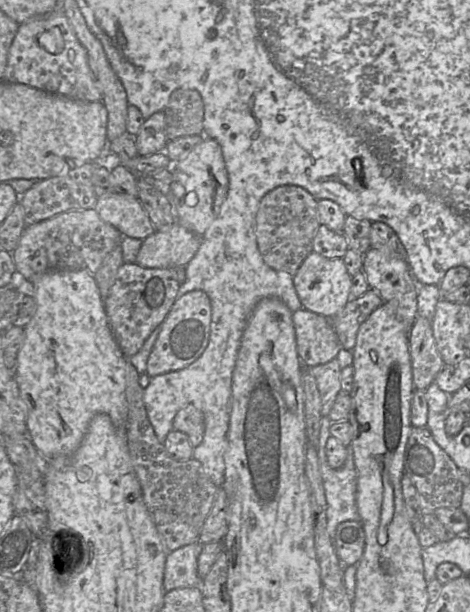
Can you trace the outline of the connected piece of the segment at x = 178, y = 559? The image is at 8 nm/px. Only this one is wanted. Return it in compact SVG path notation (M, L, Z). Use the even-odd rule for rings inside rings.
M195 541L168 553L163 579L166 592L180 587L200 587L203 578L198 574L197 561L203 545Z

